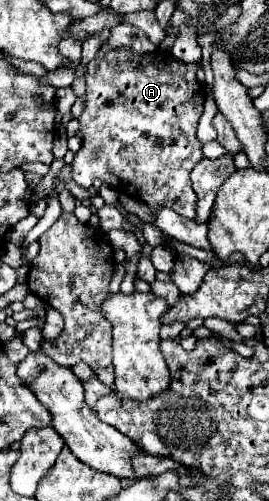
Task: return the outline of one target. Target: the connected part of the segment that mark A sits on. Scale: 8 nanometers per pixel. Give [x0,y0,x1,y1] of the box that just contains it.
[72,49,204,219]

